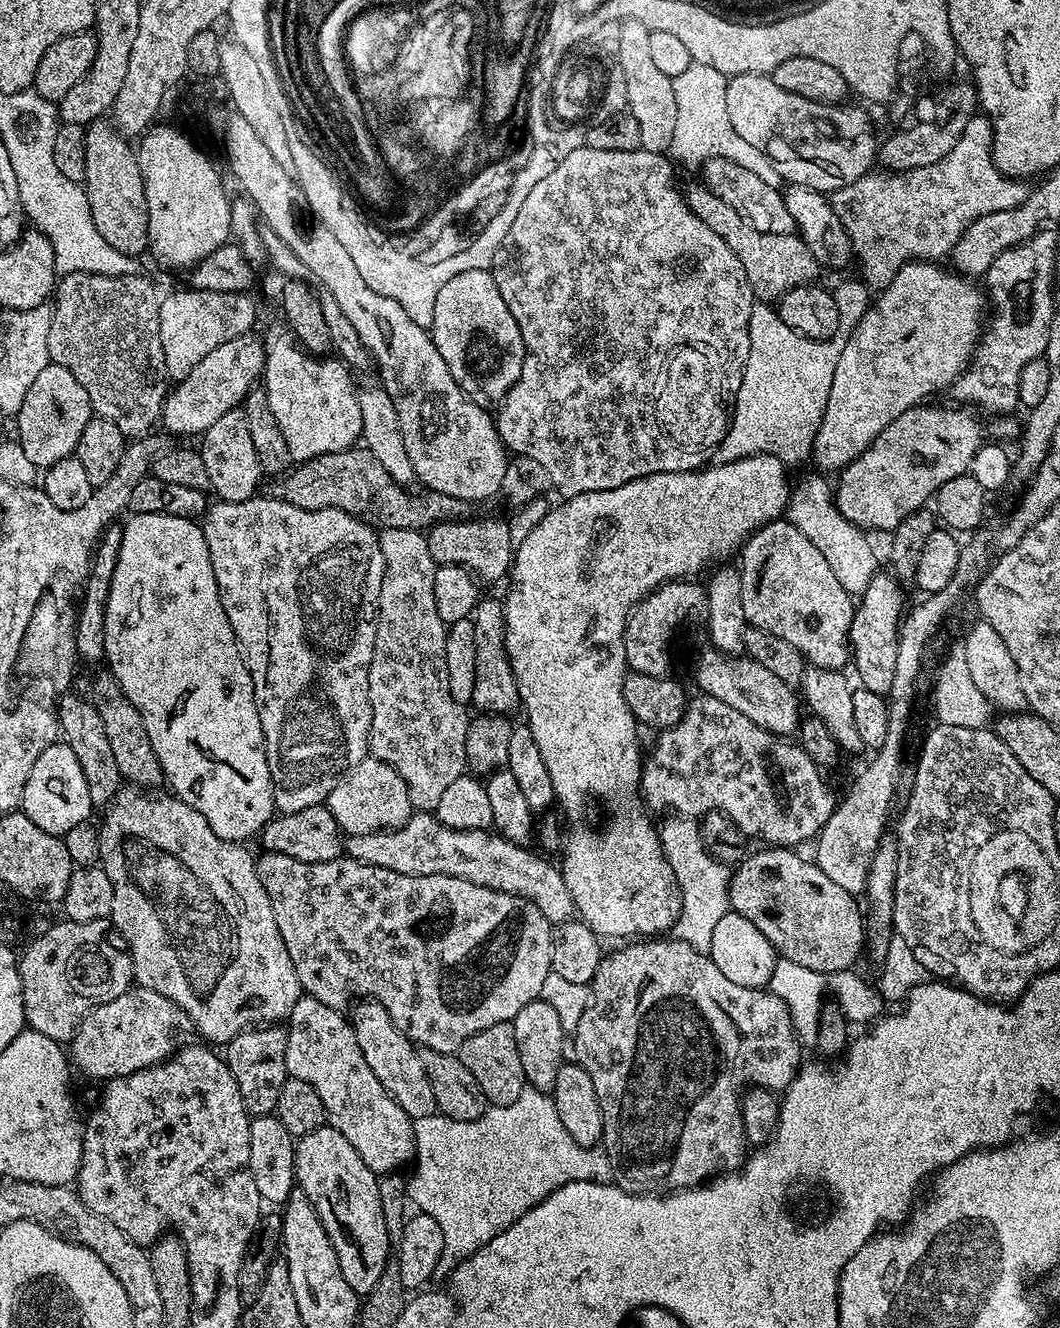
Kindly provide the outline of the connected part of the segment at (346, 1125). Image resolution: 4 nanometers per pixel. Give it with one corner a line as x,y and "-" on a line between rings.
307,994
301,995
286,1024
286,1070
289,1076
302,1082
310,1082
310,1086
318,1090
318,1098
322,1098
324,1103
327,1123
337,1128
346,1138
346,1142
350,1142
350,1146
358,1150
362,1162
366,1162
366,1166
370,1166
372,1172
392,1174
416,1155
414,1120
406,1114
406,1110
402,1110
402,1106
398,1106
398,1102
384,1089
382,1082
378,1082
374,1070
370,1070
370,1062
366,1062
362,1046
358,1044
356,1029
350,1023
349,1017
347,1020
344,1015
343,1011
318,1002
318,998

